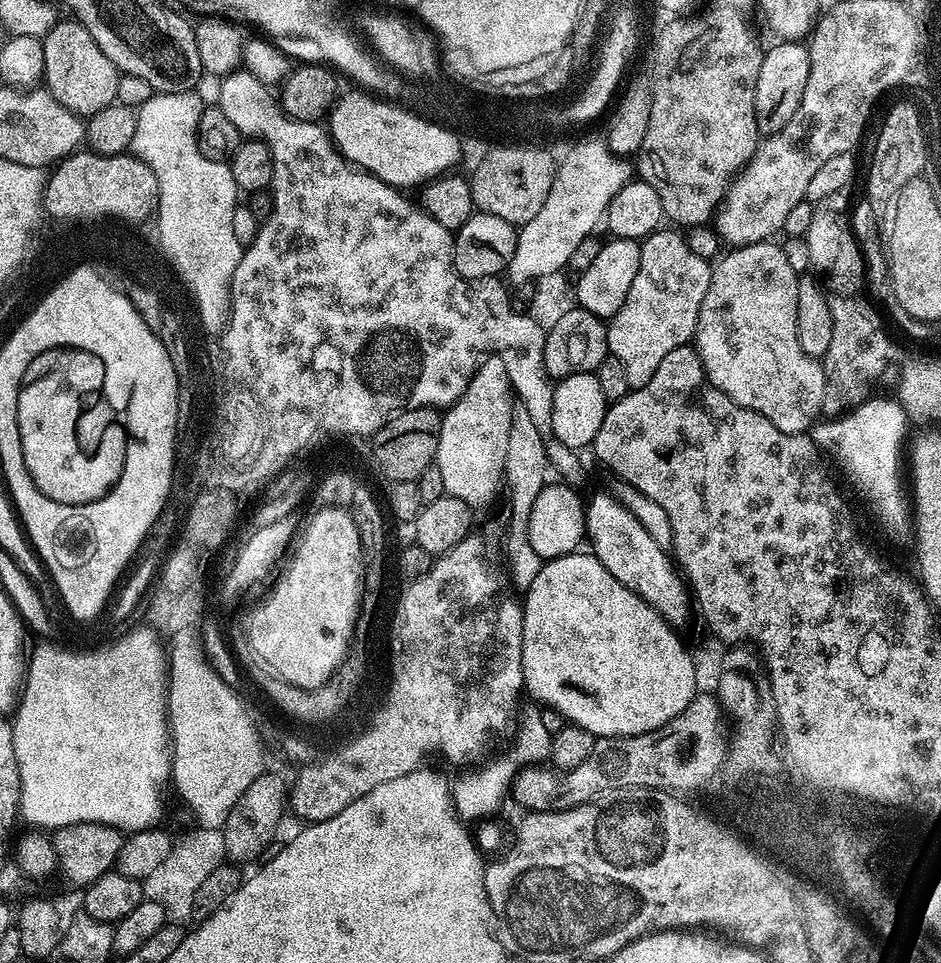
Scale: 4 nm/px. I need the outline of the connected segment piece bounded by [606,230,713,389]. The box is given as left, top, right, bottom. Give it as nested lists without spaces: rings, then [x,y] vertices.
[[[657,230],[645,236],[640,246],[640,265],[638,274],[634,274],[634,282],[630,285],[630,294],[626,294],[626,302],[607,321],[608,350],[620,359],[626,369],[626,382],[629,389],[646,386],[650,382],[654,370],[662,363],[662,358],[670,354],[670,350],[678,350],[678,346],[688,344],[695,337],[698,310],[702,306],[702,298],[712,285],[713,265],[709,261],[698,258],[694,250],[690,250],[685,237],[679,231],[664,232]]]

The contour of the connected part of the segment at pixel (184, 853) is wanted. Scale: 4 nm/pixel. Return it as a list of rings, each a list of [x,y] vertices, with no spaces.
[[[193,828],[182,838],[173,841],[170,854],[166,856],[161,865],[157,865],[151,874],[141,881],[144,899],[158,902],[162,905],[165,915],[174,922],[182,922],[186,917],[191,917],[194,893],[201,886],[203,879],[211,870],[223,863],[223,853],[214,848],[216,842],[222,838],[221,831],[215,828]]]

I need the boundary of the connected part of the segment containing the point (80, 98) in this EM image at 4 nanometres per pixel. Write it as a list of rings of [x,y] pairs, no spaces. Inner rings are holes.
[[[61,19],[42,37],[45,52],[43,83],[48,93],[75,116],[87,118],[116,101],[122,73],[98,50],[98,42],[75,19]],[[64,20],[64,21],[63,21]],[[48,83],[48,84],[46,84]]]

